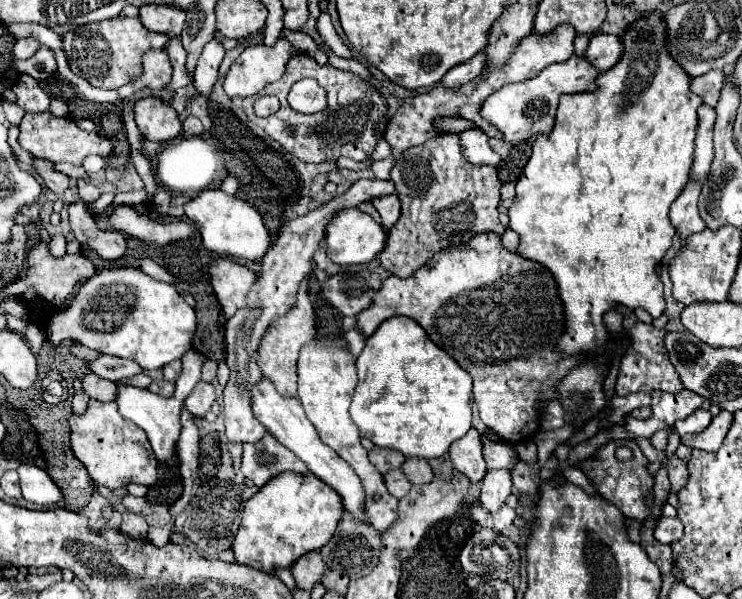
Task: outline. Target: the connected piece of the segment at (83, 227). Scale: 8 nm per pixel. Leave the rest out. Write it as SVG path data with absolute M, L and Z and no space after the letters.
M81 201L69 205L71 229L81 245L93 249L105 261L117 261L127 251L127 239L119 231L101 231Z

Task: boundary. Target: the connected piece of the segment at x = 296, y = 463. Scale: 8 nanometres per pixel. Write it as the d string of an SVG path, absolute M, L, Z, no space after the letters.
M267 433L259 443L243 445L241 471L257 487L263 487L275 475L285 473L285 471L305 475L307 467L299 457L295 457L287 447L277 443L275 437Z

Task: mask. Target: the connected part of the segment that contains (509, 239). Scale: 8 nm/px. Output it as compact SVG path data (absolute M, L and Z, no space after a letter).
M508 227L501 235L501 242L506 249L515 252L519 244L519 236L515 231Z

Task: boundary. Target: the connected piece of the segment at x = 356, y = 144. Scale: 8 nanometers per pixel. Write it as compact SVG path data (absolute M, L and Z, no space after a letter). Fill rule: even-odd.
M299 53L295 57L291 57L291 61L287 63L287 69L283 73L283 77L269 85L265 89L265 95L275 95L281 101L281 107L275 115L271 117L257 117L253 111L253 99L245 97L245 99L235 99L235 103L239 107L243 107L243 111L247 113L247 117L257 123L271 139L279 141L289 153L293 153L297 159L307 161L307 163L323 163L323 161L335 161L339 155L343 157L351 157L355 161L367 161L371 157L371 153L375 151L377 141L385 135L385 127L387 127L387 99L367 81L359 79L357 75L349 73L349 71L339 71L331 65L317 65L315 59ZM303 77L313 77L319 81L319 85L327 91L327 109L315 115L299 115L295 113L289 103L287 103L287 93L291 89L291 85ZM295 125L295 133L289 135L285 131L285 127Z

